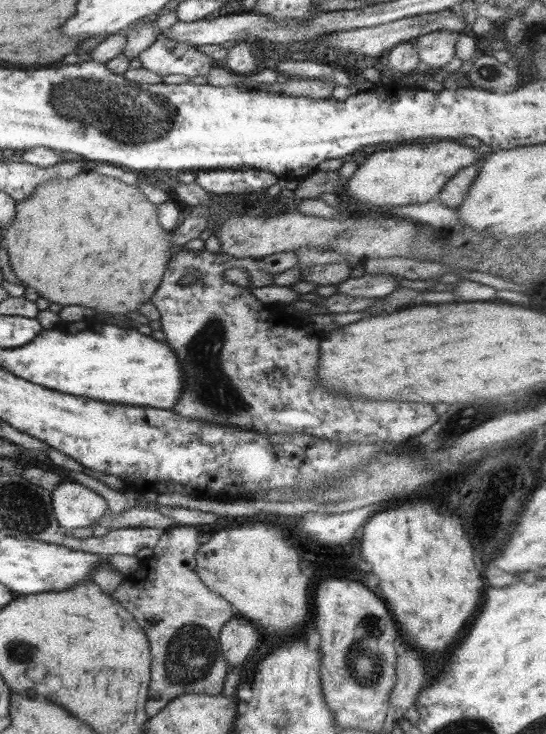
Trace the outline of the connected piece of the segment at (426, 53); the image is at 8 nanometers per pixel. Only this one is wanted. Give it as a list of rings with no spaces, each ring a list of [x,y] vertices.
[[[432,30],[430,34],[420,35],[415,40],[420,60],[431,68],[446,66],[456,55],[458,35],[462,35],[462,31]]]

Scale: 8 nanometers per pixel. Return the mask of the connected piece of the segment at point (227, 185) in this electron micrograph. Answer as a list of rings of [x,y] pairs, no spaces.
[[[248,168],[198,170],[193,173],[194,183],[198,183],[206,192],[220,194],[223,198],[227,194],[243,196],[254,190],[266,190],[279,180],[272,172]]]

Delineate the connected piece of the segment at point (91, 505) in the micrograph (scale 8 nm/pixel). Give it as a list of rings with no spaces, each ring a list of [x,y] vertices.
[[[60,482],[51,491],[51,501],[55,517],[64,530],[90,527],[109,510],[100,493],[79,482]]]

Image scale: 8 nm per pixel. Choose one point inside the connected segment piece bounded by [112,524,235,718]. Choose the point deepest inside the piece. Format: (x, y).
(182, 617)

